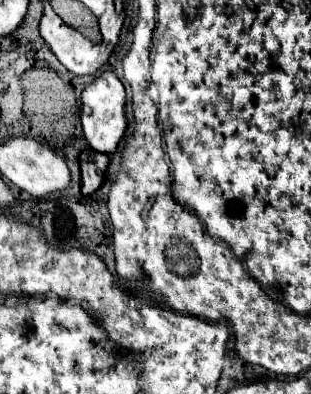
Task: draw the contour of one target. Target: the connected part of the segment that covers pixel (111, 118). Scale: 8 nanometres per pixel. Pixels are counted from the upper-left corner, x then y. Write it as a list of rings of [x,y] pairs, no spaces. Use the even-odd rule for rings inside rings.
[[[102,73],[94,83],[86,85],[84,93],[82,93],[82,111],[80,111],[80,119],[82,119],[82,129],[84,129],[84,137],[88,141],[88,145],[94,151],[112,155],[116,153],[120,141],[124,139],[128,121],[126,121],[126,93],[124,93],[124,85],[122,81],[114,75],[114,73]]]

